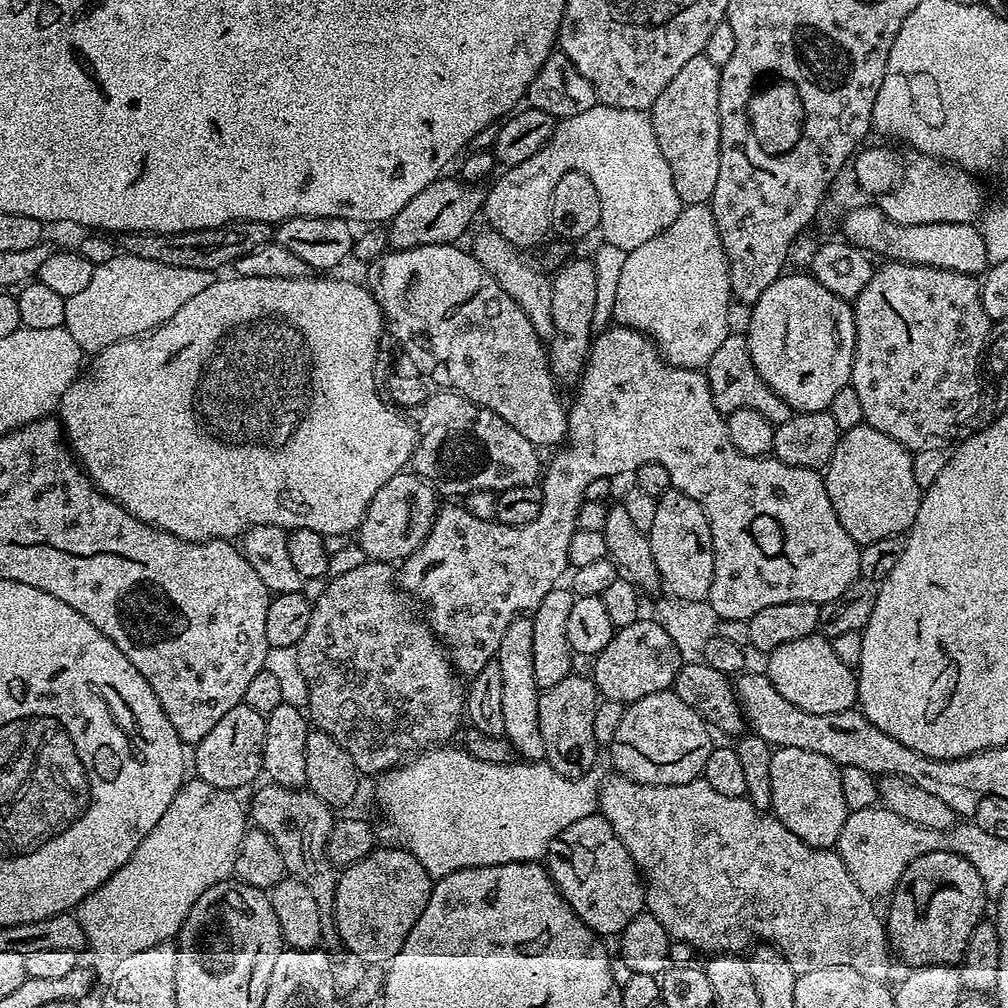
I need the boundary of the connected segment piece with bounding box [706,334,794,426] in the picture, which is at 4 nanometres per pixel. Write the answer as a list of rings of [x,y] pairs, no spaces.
[[[728,335],[726,342],[722,342],[722,346],[718,346],[718,350],[711,356],[706,375],[710,386],[710,398],[714,400],[714,406],[721,414],[743,408],[758,410],[758,414],[762,414],[762,418],[766,418],[774,426],[786,422],[794,415],[792,407],[782,402],[782,398],[778,398],[778,394],[774,394],[774,390],[770,390],[766,382],[762,382],[758,370],[754,370],[754,362],[750,362],[747,335]]]

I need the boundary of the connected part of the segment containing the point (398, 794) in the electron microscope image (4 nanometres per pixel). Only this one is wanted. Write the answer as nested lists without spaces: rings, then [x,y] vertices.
[[[437,746],[413,755],[407,762],[379,773],[374,780],[376,800],[389,822],[400,831],[403,847],[422,862],[433,878],[454,874],[454,870],[463,868],[539,861],[547,853],[550,842],[554,842],[566,826],[597,811],[600,785],[606,776],[603,767],[597,766],[578,778],[566,778],[547,762],[495,764],[472,757],[463,747],[448,747],[452,746]]]

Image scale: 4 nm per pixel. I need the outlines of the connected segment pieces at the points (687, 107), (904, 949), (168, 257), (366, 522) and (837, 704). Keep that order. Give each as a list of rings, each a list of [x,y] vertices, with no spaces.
[[[702,54],[690,58],[648,112],[659,150],[670,166],[674,190],[686,206],[709,203],[717,186],[721,166],[720,70],[721,65]]]
[[[931,852],[930,854],[922,854],[922,858],[914,858],[914,862],[910,862],[906,866],[906,874],[902,874],[902,878],[896,884],[896,888],[890,893],[890,899],[887,903],[888,902],[888,916],[886,912],[888,943],[891,951],[895,953],[897,957],[900,955],[901,958],[908,963],[908,966],[912,968],[926,968],[930,967],[931,964],[959,965],[960,961],[964,959],[966,942],[970,942],[970,934],[974,934],[974,926],[978,926],[978,922],[985,919],[986,916],[986,912],[984,912],[986,897],[984,887],[982,886],[982,878],[978,878],[978,870],[974,870],[974,866],[970,866],[970,862],[966,862],[966,858],[962,858],[953,852]]]
[[[242,220],[222,227],[186,231],[182,234],[128,232],[119,237],[118,244],[127,255],[146,258],[149,262],[163,262],[165,266],[183,266],[186,270],[212,272],[222,267],[223,264],[224,267],[231,265],[233,260],[252,253],[260,245],[269,243],[273,234],[274,230],[271,225],[253,220]]]
[[[411,470],[394,474],[374,498],[370,498],[370,506],[366,506],[366,514],[362,518],[358,529],[358,543],[368,560],[382,560],[385,562],[402,562],[414,549],[423,542],[426,534],[430,534],[432,523],[436,521],[438,511],[438,493],[431,484],[416,475]]]
[[[813,634],[806,638],[798,638],[795,642],[786,642],[786,646],[778,646],[773,652],[767,653],[768,681],[786,698],[786,702],[794,702],[798,710],[806,710],[810,714],[838,714],[849,711],[857,703],[856,672],[847,668],[834,654],[831,639],[823,634]]]

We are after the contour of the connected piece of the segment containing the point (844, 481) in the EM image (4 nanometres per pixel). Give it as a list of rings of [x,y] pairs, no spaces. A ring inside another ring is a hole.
[[[869,424],[854,426],[843,433],[830,458],[828,467],[823,469],[826,494],[830,494],[830,506],[834,506],[834,514],[838,514],[838,522],[842,522],[842,530],[854,538],[861,546],[870,542],[885,540],[891,536],[899,537],[912,527],[918,514],[918,506],[922,490],[918,482],[914,482],[914,466],[912,452],[898,443],[890,434],[882,434],[882,430],[874,430]]]

